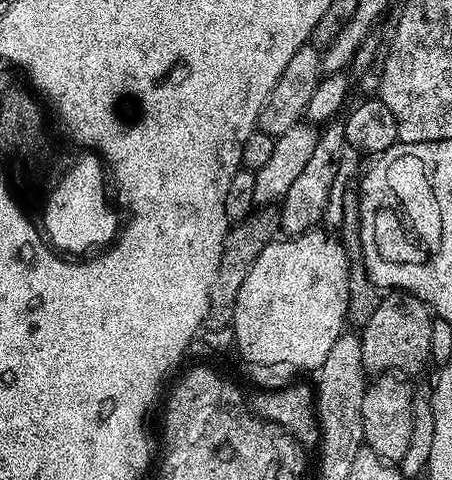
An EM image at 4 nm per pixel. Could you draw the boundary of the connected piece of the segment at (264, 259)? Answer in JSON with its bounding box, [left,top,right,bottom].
[232,228,353,372]

